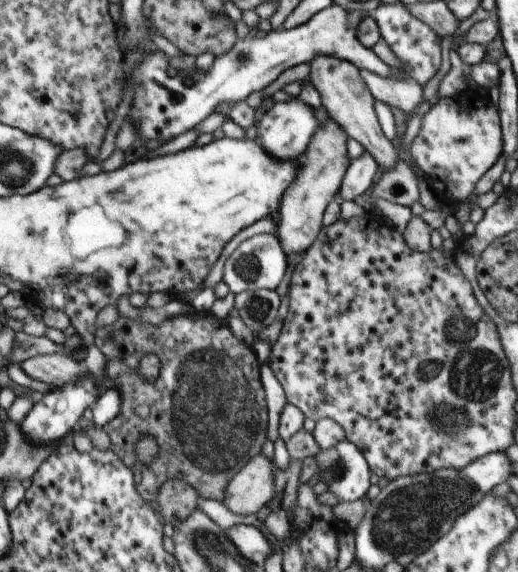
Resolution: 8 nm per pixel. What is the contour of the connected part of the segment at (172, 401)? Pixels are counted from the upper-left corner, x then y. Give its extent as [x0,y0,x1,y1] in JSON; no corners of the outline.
[95,311,269,502]

